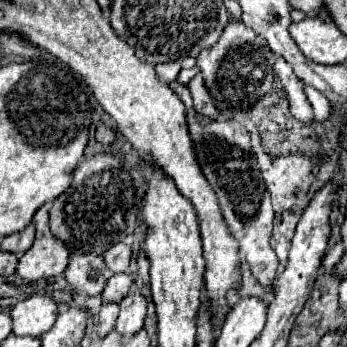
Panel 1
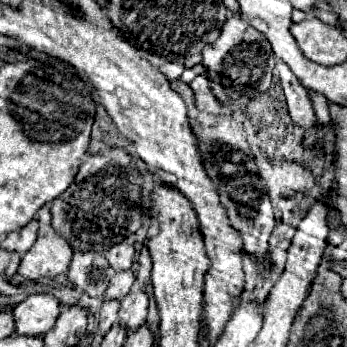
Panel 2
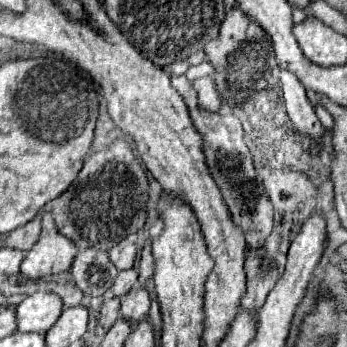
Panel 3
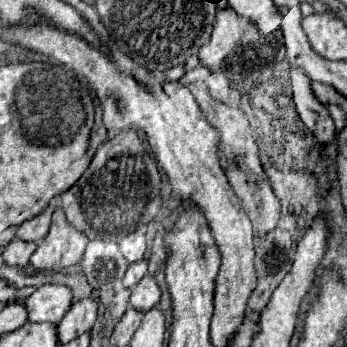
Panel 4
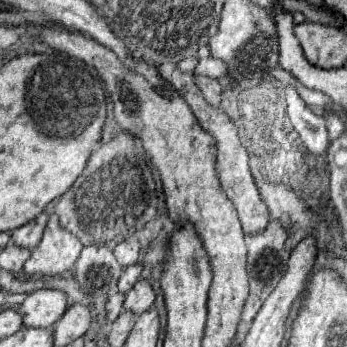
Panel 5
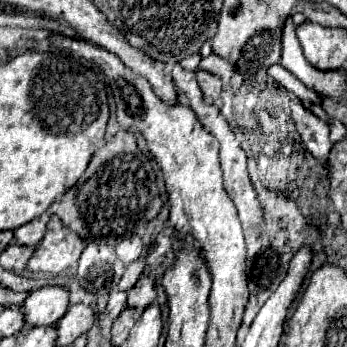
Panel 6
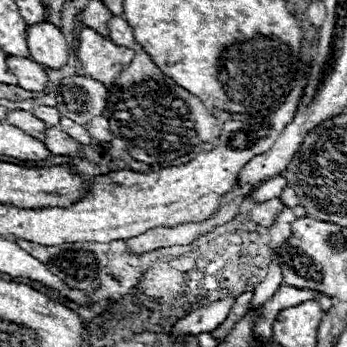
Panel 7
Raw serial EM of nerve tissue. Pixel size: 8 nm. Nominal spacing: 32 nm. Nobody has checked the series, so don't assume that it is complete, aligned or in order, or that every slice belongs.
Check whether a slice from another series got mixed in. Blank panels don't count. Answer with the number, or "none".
none

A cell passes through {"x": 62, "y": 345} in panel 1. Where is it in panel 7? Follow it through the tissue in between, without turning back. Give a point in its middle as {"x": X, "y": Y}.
{"x": 32, "y": 77}

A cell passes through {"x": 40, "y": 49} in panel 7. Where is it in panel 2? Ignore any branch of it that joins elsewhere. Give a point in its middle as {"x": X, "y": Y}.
{"x": 34, "y": 318}

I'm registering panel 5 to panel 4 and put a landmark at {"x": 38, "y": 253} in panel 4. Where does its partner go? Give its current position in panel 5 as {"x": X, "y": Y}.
{"x": 30, "y": 260}

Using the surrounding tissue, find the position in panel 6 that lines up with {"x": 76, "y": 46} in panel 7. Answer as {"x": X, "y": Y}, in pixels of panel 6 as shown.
{"x": 48, "y": 274}

